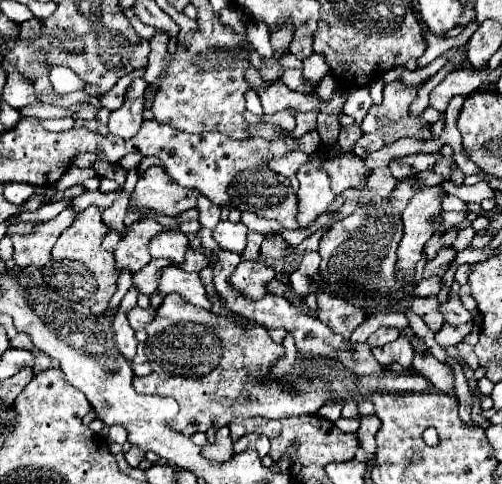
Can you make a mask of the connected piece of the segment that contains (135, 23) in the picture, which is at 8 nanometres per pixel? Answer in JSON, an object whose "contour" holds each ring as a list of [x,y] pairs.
{"contour":[[[136,16],[130,19],[130,23],[136,30],[136,33],[146,40],[150,40],[155,34],[155,30],[152,27],[140,22],[140,20]]]}

